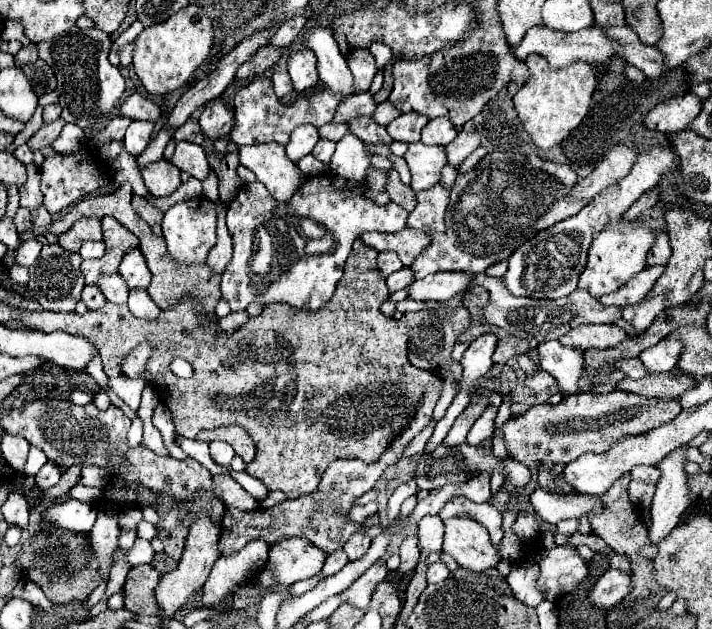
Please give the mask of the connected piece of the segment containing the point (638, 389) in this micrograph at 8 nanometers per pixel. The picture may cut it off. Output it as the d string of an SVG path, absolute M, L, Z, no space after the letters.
M662 373L652 375L652 377L644 377L644 379L630 379L624 377L622 381L616 383L618 391L626 391L626 393L636 393L636 395L644 395L644 397L680 397L686 389L692 389L694 381L690 377L666 377Z

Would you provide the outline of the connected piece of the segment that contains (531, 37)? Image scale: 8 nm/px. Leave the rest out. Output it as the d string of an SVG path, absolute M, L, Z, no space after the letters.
M538 25L538 27L528 29L524 39L516 47L512 47L512 55L520 61L524 61L524 57L528 57L530 53L538 53L538 55L546 57L554 69L560 69L560 67L566 67L574 61L606 63L612 55L616 55L616 43L610 41L600 27L588 27L582 31L574 31L574 33L562 33L562 31L550 29L546 25Z

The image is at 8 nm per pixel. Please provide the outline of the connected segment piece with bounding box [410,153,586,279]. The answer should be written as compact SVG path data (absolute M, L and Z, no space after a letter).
M498 153L498 155L486 155L470 173L460 175L450 191L450 205L446 209L446 231L444 233L428 233L430 245L420 253L420 257L410 265L416 279L422 279L430 273L438 271L464 271L464 273L484 273L490 265L498 261L506 261L514 249L518 249L522 243L530 241L536 233L542 229L548 229L550 225L564 221L566 217L572 217L578 213L586 201L570 201L568 193L572 187L562 185L560 181L554 181L544 171L538 171L530 165L530 161L522 155L514 153Z

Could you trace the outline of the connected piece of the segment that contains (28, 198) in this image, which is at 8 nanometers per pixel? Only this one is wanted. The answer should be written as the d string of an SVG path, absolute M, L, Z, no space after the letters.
M34 163L30 167L26 167L26 171L28 171L28 179L20 187L20 205L26 207L26 209L38 209L42 205L40 171L38 171L38 167Z

